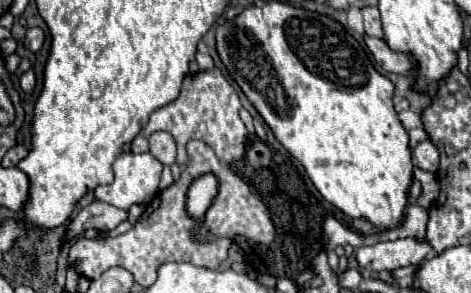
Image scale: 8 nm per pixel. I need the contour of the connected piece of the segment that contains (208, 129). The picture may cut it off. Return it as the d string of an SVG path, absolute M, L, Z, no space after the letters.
M212 68L212 70L188 74L184 78L178 100L166 104L164 108L158 108L150 116L150 122L146 124L144 130L170 132L178 144L178 158L184 158L186 142L198 138L198 140L206 142L222 162L236 162L236 160L244 158L246 138L248 138L248 130L238 116L240 108L242 108L242 104L240 104L238 94L234 92L234 88L226 82L226 78L222 76L222 72L218 68Z

